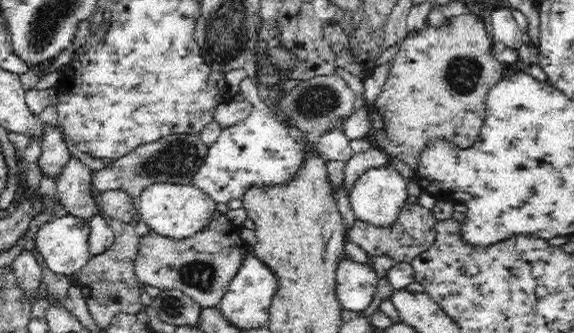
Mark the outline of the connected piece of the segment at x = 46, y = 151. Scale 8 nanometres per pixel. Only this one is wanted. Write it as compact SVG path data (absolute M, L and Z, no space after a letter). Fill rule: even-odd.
M44 122L44 137L40 141L42 155L38 160L40 176L54 176L57 181L57 177L64 171L64 167L71 159L67 142L67 138L59 126L54 127L54 125Z

